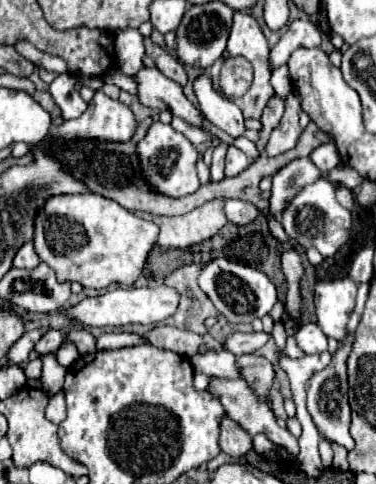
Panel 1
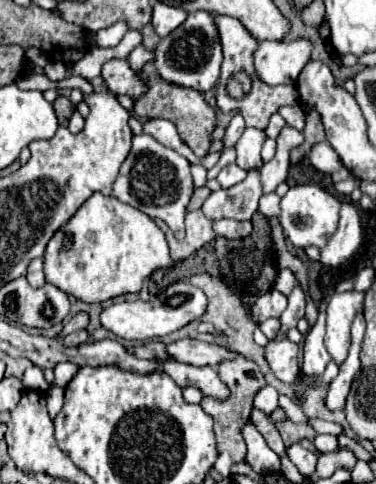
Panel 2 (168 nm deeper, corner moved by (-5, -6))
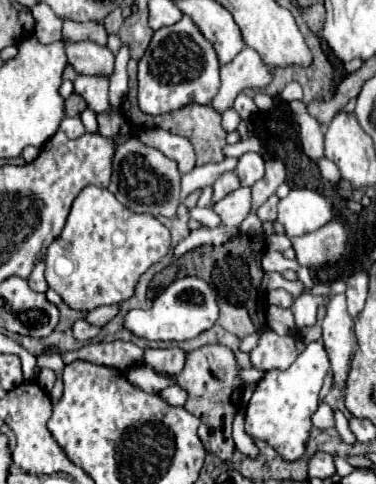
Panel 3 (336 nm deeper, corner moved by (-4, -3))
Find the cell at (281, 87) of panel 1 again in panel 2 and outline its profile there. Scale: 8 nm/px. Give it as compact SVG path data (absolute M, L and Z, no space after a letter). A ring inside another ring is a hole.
M275 113L270 118L269 124L265 130L268 137L276 139L279 135L281 129L286 125L286 121L280 116L280 114Z

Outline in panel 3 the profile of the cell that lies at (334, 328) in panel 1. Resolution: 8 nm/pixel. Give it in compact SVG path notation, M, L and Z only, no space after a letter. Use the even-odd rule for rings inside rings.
M335 295L327 303L327 315L323 319L323 343L327 349L329 361L331 361L335 385L343 389L347 373L349 373L351 357L357 345L355 331L353 331L353 319L347 315L345 295Z

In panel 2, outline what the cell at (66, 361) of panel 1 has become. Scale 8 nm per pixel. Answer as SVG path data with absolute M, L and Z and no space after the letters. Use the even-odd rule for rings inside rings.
M60 362L60 364L54 368L56 386L64 388L64 386L74 378L76 372L78 372L78 366L76 366L76 364L72 364L72 362Z

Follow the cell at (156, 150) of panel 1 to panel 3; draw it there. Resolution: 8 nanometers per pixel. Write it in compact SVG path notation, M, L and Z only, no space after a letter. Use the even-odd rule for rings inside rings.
M137 137L121 141L115 149L113 177L109 191L131 211L163 215L167 219L177 217L177 207L181 203L181 173L177 161L163 155L159 149L141 143Z

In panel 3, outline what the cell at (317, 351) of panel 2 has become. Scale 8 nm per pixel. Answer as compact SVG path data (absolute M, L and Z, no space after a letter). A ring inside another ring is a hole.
M311 341L305 351L295 359L295 363L287 371L267 371L259 381L245 415L247 433L255 439L267 441L271 447L279 451L283 459L297 459L305 451L305 443L309 439L311 413L319 403L319 389L323 385L323 377L329 371L329 357L321 341Z

